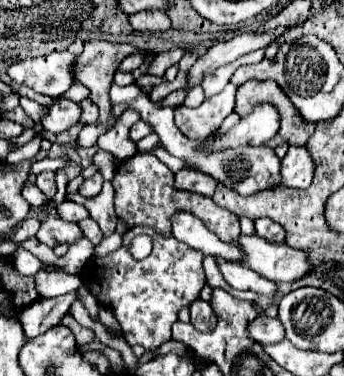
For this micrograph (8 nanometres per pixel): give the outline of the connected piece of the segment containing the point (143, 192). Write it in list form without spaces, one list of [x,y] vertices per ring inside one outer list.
[[[140,153],[130,159],[126,159],[118,169],[112,179],[114,185],[114,205],[116,205],[116,215],[122,217],[128,225],[148,225],[154,231],[162,235],[170,235],[170,217],[178,211],[188,211],[202,219],[210,231],[214,231],[222,241],[236,241],[240,235],[240,225],[238,217],[222,207],[218,207],[210,197],[202,197],[196,193],[186,193],[178,191],[172,187],[174,173],[158,161],[154,155]]]

